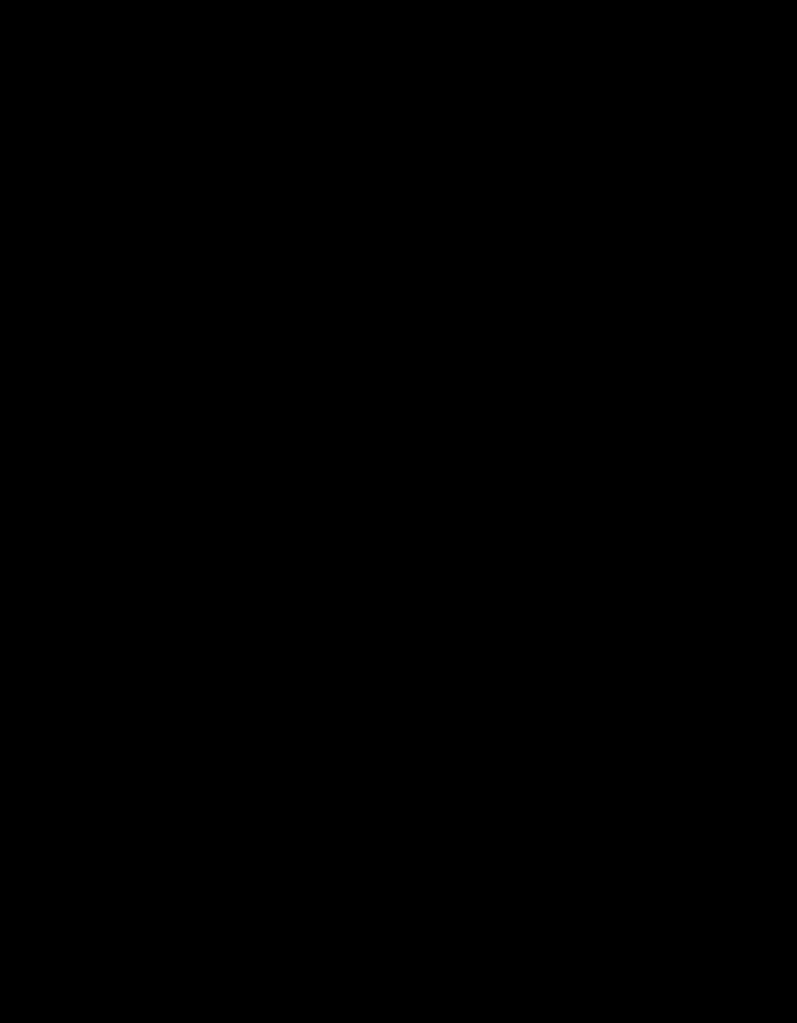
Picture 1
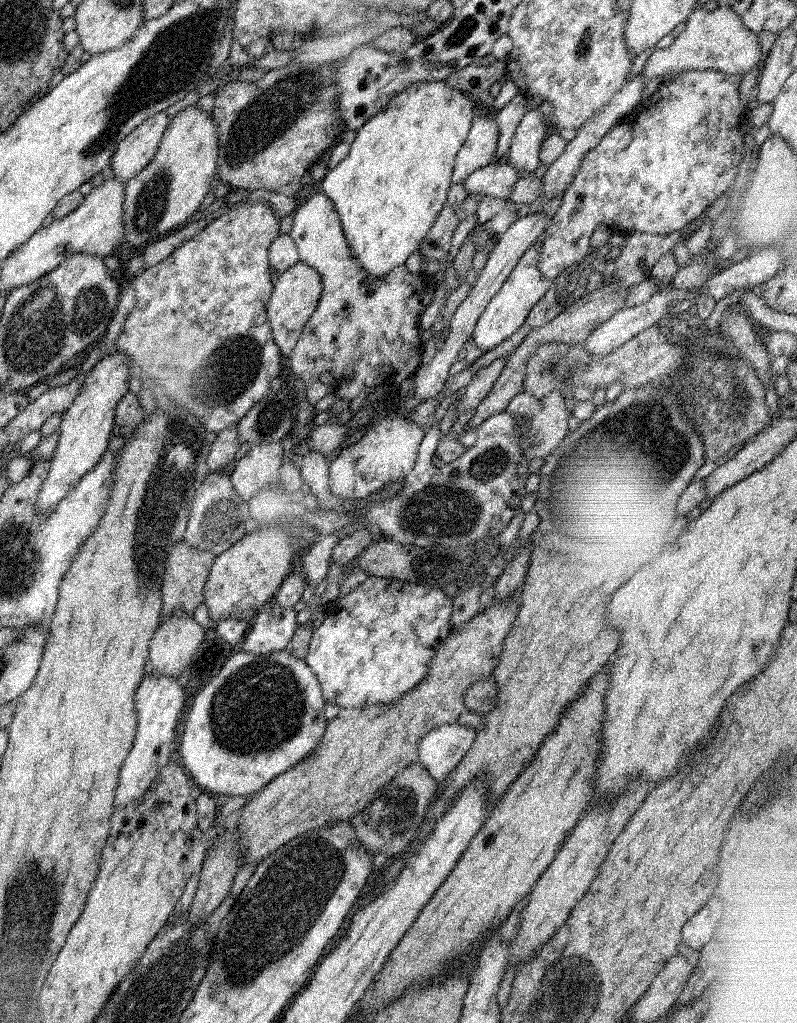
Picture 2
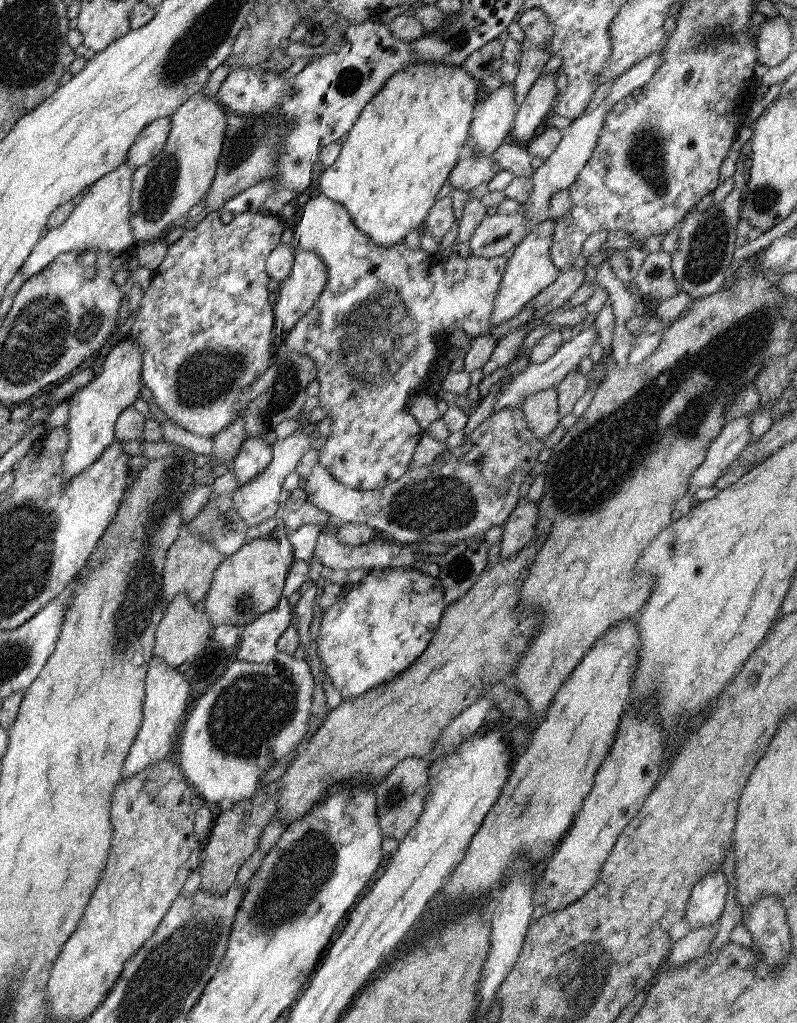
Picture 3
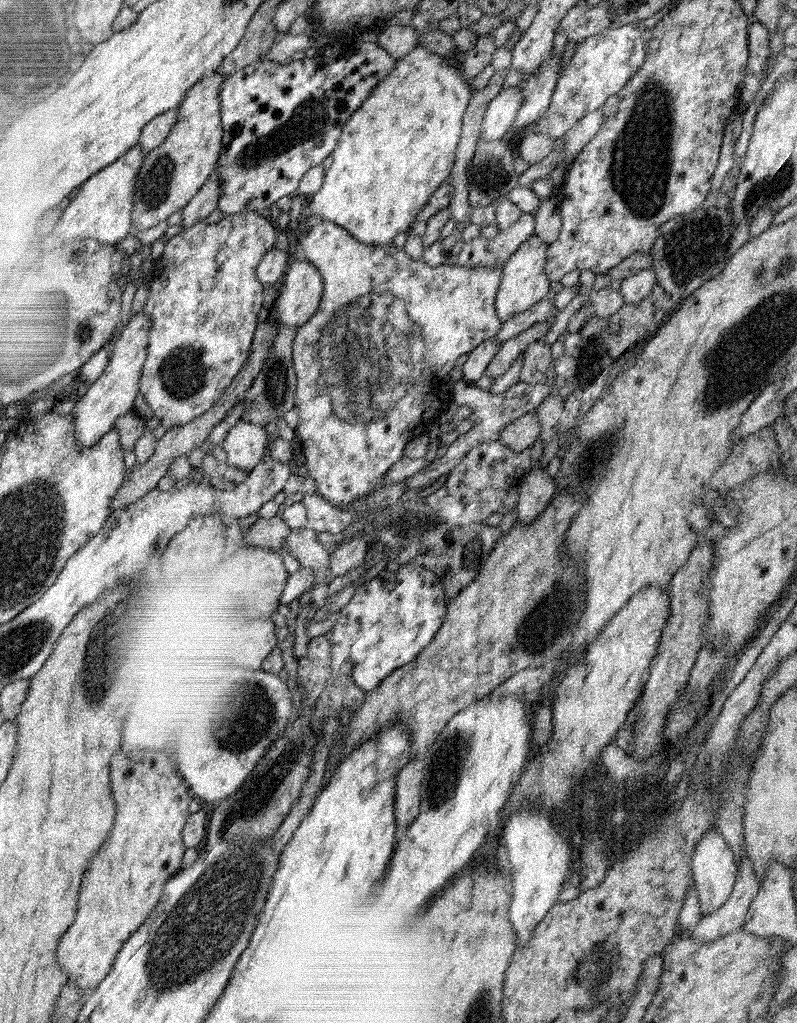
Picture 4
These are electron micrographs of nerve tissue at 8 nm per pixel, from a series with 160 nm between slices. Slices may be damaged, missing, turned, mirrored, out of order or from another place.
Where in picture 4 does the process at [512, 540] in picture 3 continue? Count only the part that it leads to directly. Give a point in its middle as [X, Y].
[537, 490]

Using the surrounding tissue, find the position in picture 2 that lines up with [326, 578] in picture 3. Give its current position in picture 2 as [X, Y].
[325, 586]

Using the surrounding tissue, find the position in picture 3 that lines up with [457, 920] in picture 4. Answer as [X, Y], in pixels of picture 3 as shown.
[450, 922]

